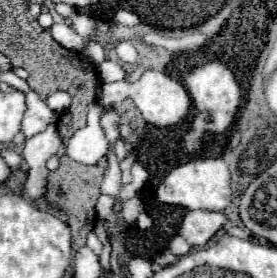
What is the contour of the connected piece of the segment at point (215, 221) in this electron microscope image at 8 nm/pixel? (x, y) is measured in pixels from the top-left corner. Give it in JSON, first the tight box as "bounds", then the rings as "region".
{"bounds":[180,211,226,247],"region":[[[188,211],[180,235],[192,245],[192,247],[204,247],[210,237],[216,235],[216,231],[226,223],[226,217],[222,213],[214,211]]]}

